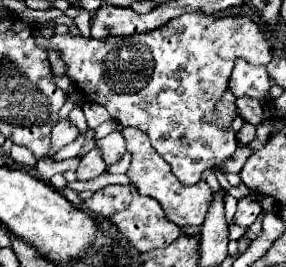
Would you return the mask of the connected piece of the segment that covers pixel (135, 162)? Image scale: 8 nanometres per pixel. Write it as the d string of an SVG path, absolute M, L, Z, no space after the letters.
M125 127L123 137L127 141L127 151L133 155L127 175L131 177L131 183L139 189L139 193L157 199L161 203L165 215L169 217L169 221L173 221L181 227L203 225L203 221L207 217L207 209L211 207L211 197L213 197L211 187L205 181L199 181L195 185L179 183L179 179L171 173L171 165L151 147L151 143L143 131L139 131L135 127Z

